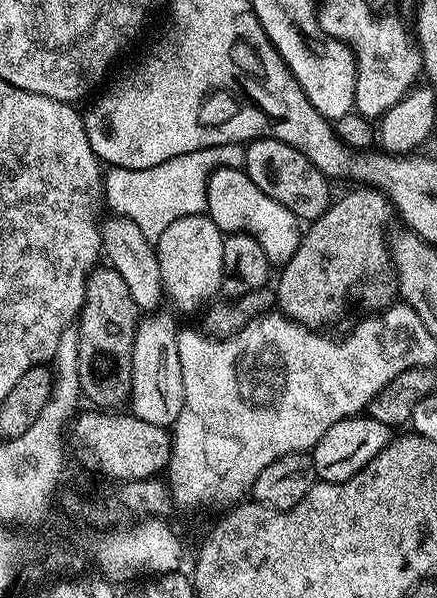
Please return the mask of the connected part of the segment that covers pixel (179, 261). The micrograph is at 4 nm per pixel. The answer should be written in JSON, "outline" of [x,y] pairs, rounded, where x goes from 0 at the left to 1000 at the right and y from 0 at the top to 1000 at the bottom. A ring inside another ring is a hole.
{"outline":[[[469,356],[394,368],[357,401],[371,482],[384,505],[407,518],[469,513],[508,483],[513,386]],[[483,497],[483,498],[481,498]],[[481,498],[481,500],[478,500]],[[453,512],[453,513],[451,513]]]}

